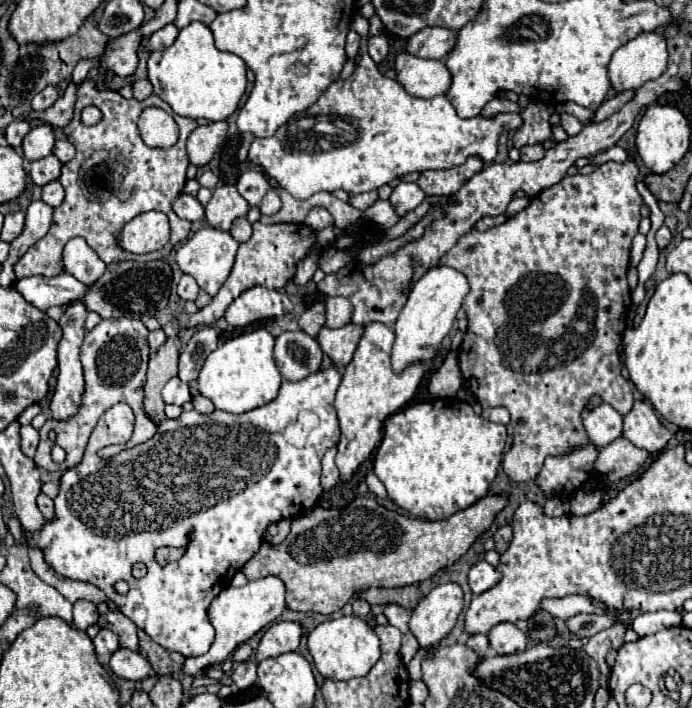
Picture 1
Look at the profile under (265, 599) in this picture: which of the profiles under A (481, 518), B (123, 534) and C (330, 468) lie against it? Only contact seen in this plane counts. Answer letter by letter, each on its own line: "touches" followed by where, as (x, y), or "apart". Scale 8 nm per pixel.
A: touches (281, 580)
B: touches (211, 624)
C: apart

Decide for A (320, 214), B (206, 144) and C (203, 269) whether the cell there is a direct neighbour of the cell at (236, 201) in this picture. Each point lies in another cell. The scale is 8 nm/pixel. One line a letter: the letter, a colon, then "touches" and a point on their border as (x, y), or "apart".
A: apart
B: apart
C: touches (217, 228)

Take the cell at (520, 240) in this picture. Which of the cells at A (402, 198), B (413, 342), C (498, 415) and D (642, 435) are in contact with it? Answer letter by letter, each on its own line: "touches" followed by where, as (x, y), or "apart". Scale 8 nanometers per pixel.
A: apart
B: touches (463, 274)
C: touches (500, 406)
D: touches (630, 408)

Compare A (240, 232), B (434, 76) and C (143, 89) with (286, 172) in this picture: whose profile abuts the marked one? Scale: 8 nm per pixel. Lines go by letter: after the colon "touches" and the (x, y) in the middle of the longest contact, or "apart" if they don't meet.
A: apart
B: touches (415, 96)
C: apart

